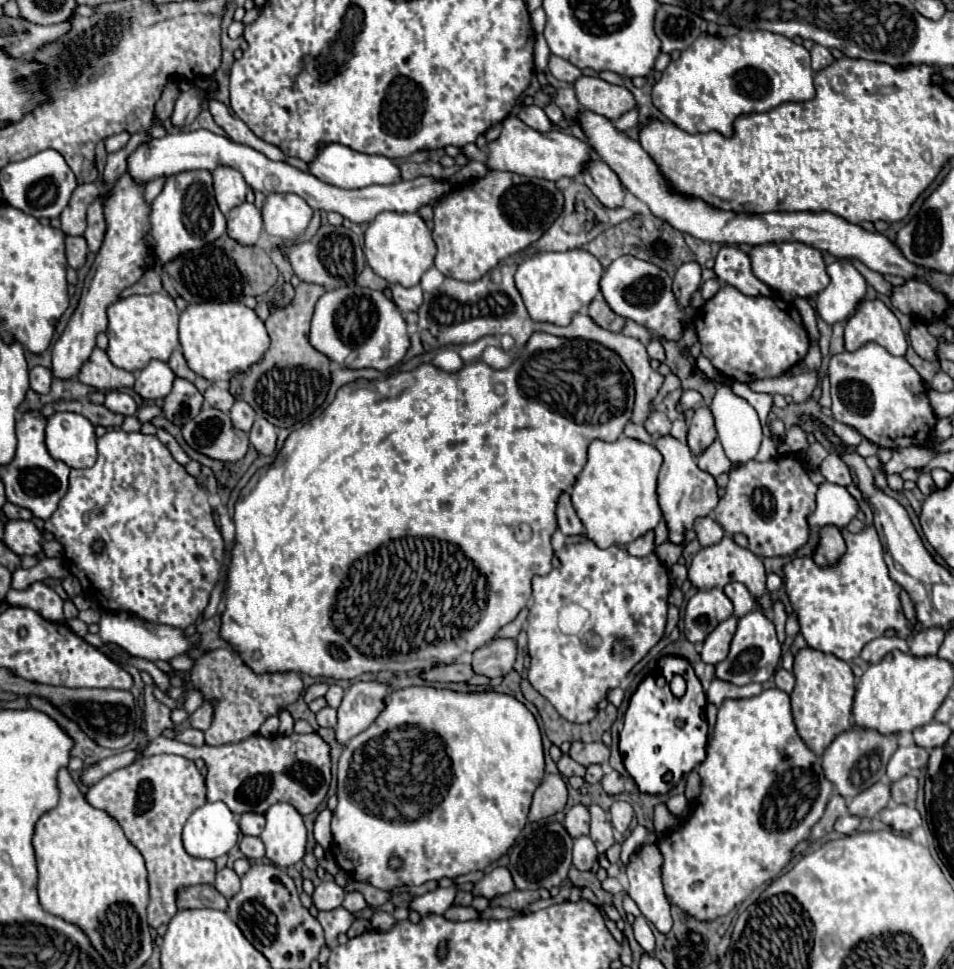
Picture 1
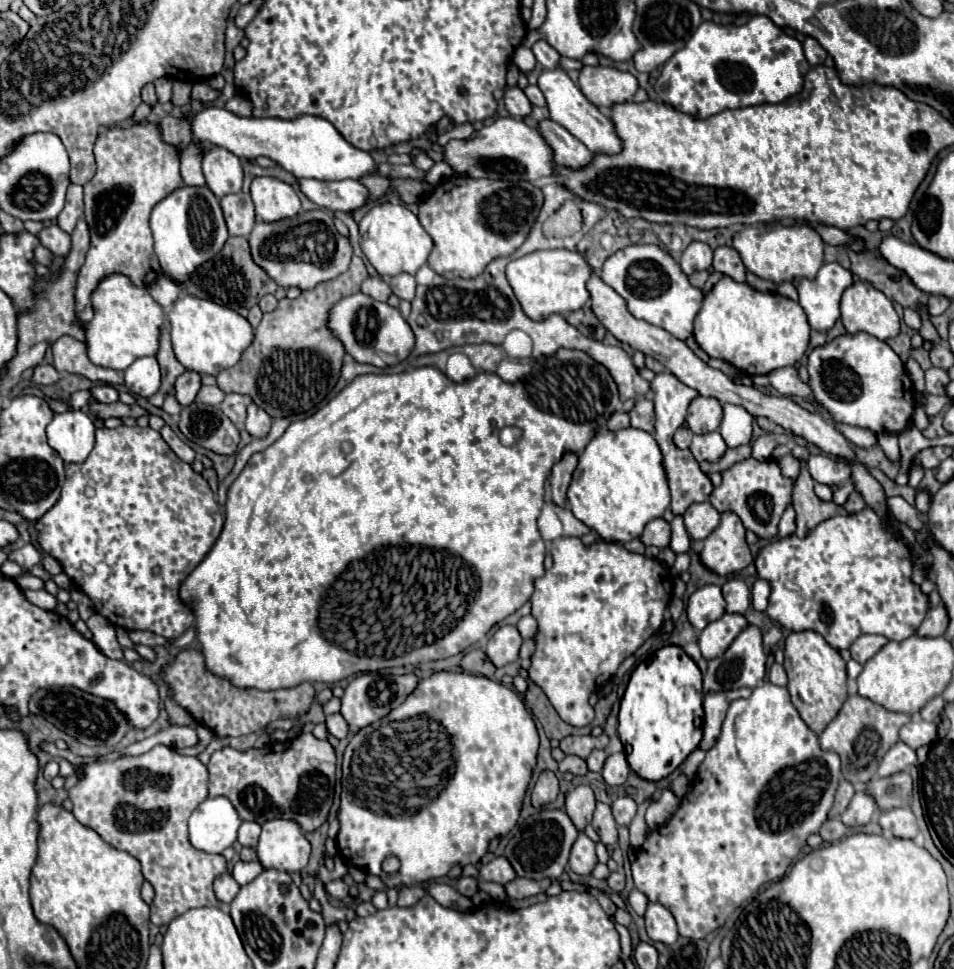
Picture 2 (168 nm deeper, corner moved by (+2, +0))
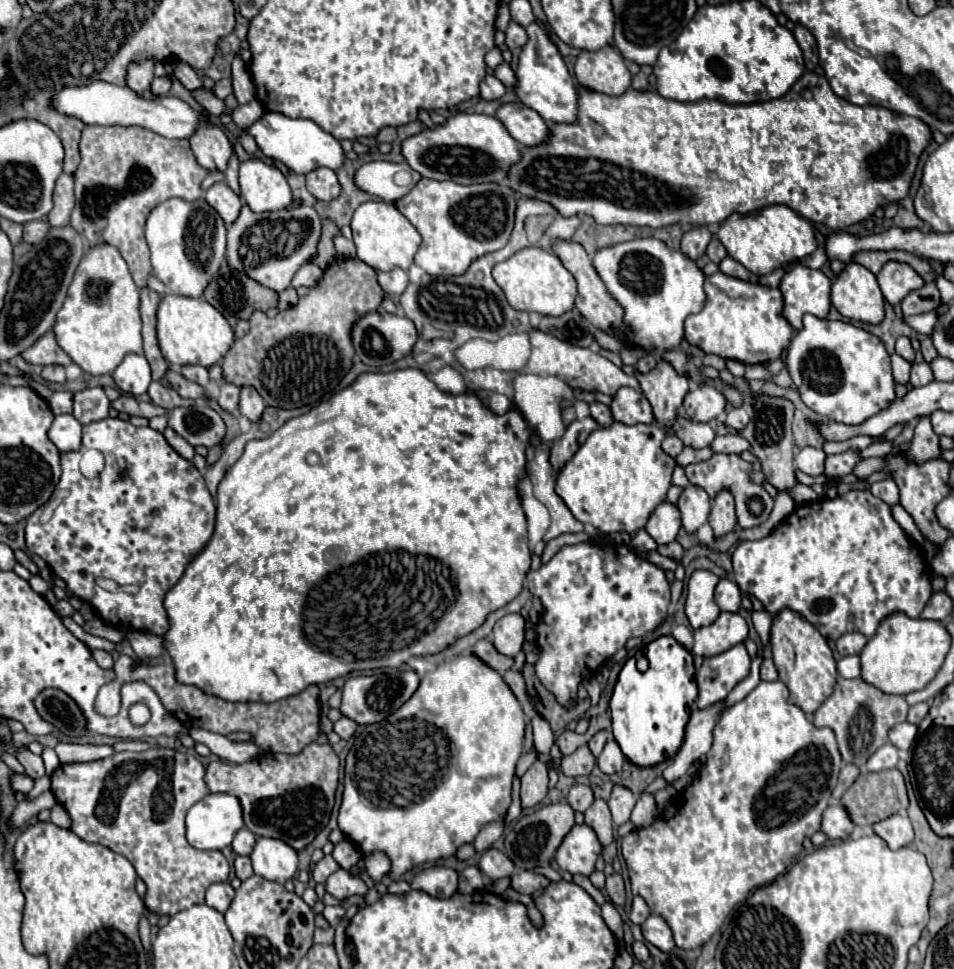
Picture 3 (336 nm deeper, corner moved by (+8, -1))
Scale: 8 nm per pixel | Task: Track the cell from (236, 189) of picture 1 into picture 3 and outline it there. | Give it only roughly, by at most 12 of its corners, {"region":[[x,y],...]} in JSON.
{"region":[[200,120],[190,136],[198,164],[226,170],[232,144],[224,128]]}

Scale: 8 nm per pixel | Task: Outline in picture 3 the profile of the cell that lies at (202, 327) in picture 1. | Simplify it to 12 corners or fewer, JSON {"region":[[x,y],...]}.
{"region":[[164,294],[162,356],[174,366],[220,362],[234,330],[204,298]]}

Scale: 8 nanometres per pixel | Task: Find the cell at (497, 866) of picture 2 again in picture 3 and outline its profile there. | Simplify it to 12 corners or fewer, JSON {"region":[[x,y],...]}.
{"region":[[488,848],[478,868],[492,880],[512,876],[512,860]]}

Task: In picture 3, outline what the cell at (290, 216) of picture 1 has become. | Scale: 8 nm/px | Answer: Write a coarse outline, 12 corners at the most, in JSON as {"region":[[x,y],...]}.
{"region":[[240,162],[242,196],[254,212],[292,204],[286,176],[274,164]]}

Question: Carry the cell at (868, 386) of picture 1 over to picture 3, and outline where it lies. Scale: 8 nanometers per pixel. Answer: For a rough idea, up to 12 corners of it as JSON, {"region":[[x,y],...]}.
{"region":[[806,314],[784,364],[802,402],[860,424],[896,398],[882,340]]}

